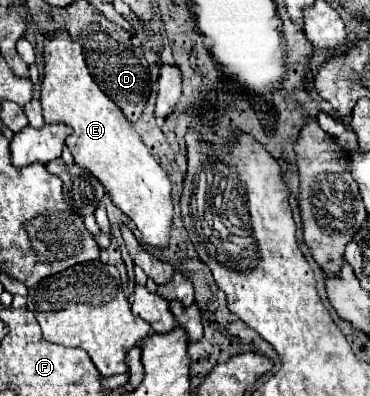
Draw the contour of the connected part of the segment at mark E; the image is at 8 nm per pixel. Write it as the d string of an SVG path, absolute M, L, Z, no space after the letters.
M54 32L52 38L44 40L40 104L44 122L62 122L72 128L66 146L70 148L74 162L90 170L104 184L112 202L136 224L148 246L166 248L172 228L170 180L142 144L122 110L92 80L80 44L74 42L68 32Z

